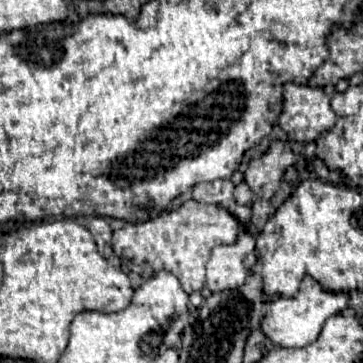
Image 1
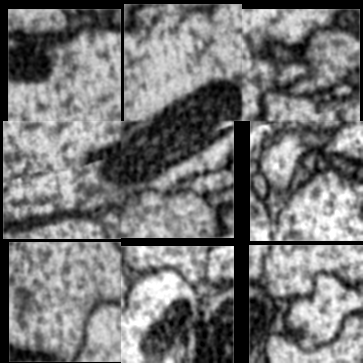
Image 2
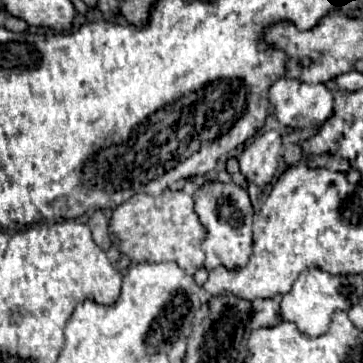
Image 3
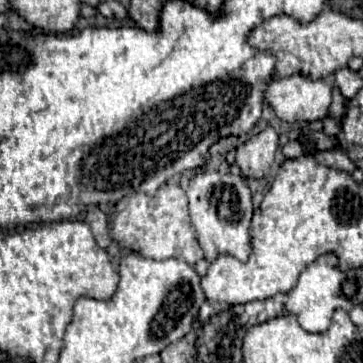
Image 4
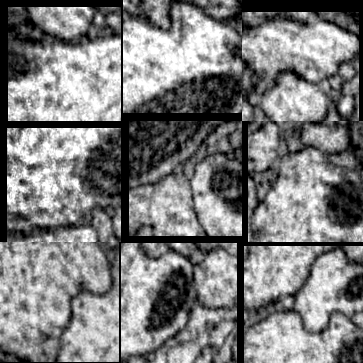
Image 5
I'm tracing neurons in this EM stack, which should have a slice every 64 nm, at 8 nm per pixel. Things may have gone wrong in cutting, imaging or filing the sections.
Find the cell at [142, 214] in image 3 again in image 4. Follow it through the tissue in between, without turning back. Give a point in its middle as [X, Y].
[159, 227]

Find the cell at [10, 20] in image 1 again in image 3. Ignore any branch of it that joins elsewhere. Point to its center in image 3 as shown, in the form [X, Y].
[49, 9]

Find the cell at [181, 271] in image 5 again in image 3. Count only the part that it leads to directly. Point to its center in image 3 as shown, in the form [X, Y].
[103, 344]

